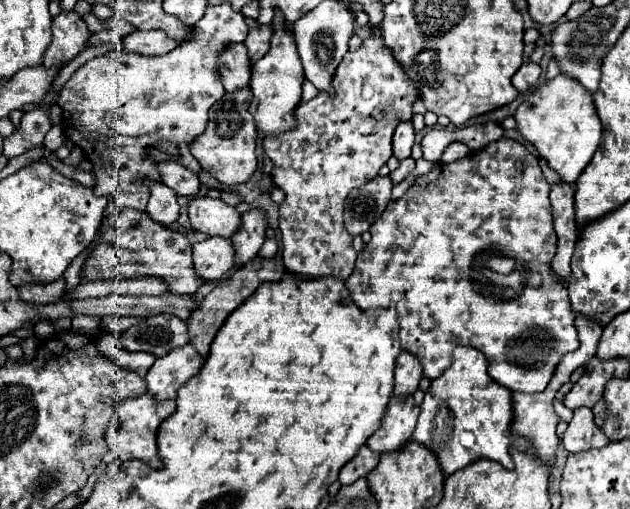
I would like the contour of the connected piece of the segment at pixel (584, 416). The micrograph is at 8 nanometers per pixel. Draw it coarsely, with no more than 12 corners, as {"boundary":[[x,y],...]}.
{"boundary":[[578,407],[562,445],[570,453],[608,443],[590,407]]}

